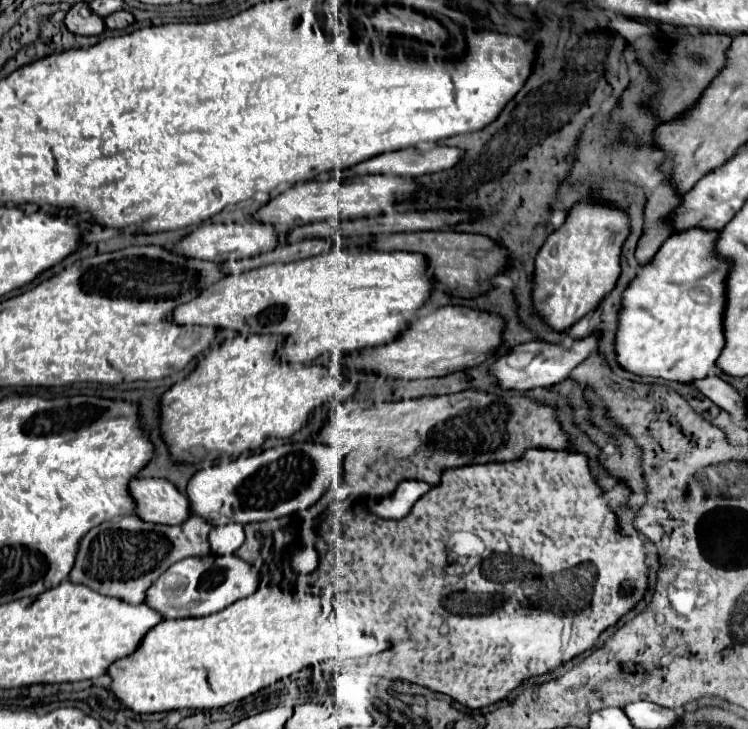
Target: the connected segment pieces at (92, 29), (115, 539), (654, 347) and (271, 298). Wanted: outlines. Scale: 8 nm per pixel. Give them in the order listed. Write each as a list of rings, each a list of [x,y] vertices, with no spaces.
[[[76,3],[72,5],[72,9],[66,15],[66,27],[68,31],[72,31],[74,35],[100,35],[104,33],[106,25],[104,19],[100,19],[96,13],[82,13],[82,9],[86,9],[88,3]]]
[[[136,513],[120,517],[116,521],[106,521],[90,529],[80,541],[80,551],[70,571],[70,581],[84,583],[102,595],[112,595],[132,605],[140,605],[144,603],[144,593],[170,565],[186,557],[210,555],[210,531],[212,523],[196,515],[192,515],[182,525],[172,527],[140,521]]]
[[[684,229],[672,233],[658,249],[654,259],[642,267],[640,275],[624,291],[624,309],[620,313],[620,327],[616,333],[618,363],[632,373],[662,377],[670,381],[692,383],[706,377],[720,357],[724,337],[724,309],[726,309],[726,279],[732,261],[716,251],[718,231]]]
[[[332,249],[326,255],[316,255],[284,265],[262,265],[240,275],[228,275],[202,291],[196,299],[174,309],[170,319],[178,325],[214,325],[220,329],[250,333],[280,333],[288,337],[288,345],[284,345],[282,351],[284,361],[306,363],[332,349],[350,353],[394,341],[394,337],[400,337],[400,333],[404,333],[416,311],[430,299],[432,289],[434,287],[432,277],[428,277],[428,261],[424,261],[420,253]]]

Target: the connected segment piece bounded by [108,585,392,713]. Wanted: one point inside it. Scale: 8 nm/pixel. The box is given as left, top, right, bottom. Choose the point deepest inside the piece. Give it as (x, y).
(201, 662)

